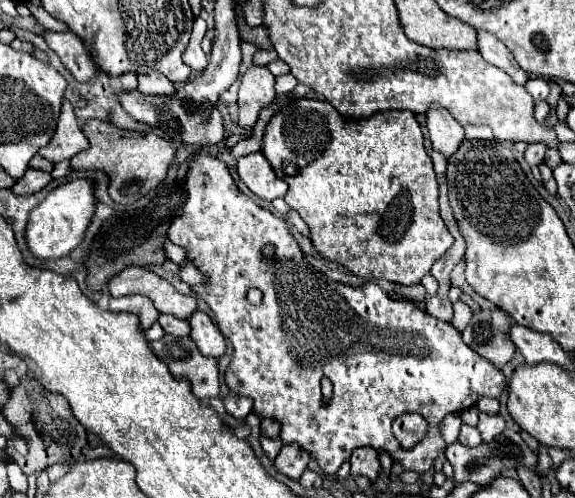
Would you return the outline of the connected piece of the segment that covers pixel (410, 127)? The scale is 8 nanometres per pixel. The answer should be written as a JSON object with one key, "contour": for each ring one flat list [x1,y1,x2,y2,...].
{"contour":[[298,99,296,103,292,103,290,107,286,107,284,111,276,113,264,131,264,139,262,139,262,153,264,157,270,161,272,169,276,171,278,177,282,177,288,183,288,193,284,195,284,201,300,213,300,217,304,219,304,223,310,229,310,239,314,249,328,261,332,263,340,263,344,265,350,273,362,277,362,279,384,279,384,281,392,281,392,283,400,283,400,285,418,285,420,279,432,269,432,265,452,247,454,237,450,235,450,231,446,229,440,213,438,213,438,183,436,183,436,173,432,167,432,159,426,155,424,149,424,137,420,131,420,125,414,117,412,111,388,111,388,113,376,113,368,119,348,119,342,117,328,101,316,101,316,99]]}

